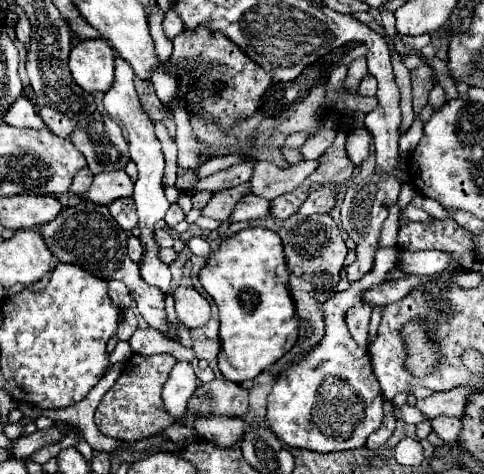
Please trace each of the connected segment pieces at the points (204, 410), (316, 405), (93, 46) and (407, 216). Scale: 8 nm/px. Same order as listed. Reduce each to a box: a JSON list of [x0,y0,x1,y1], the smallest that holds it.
[[188,380,248,422],[266,248,398,452],[68,38,114,92],[400,204,432,222]]

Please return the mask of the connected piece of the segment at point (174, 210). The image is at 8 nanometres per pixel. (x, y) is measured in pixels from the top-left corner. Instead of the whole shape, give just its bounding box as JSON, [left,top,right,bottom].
[164,203,184,229]

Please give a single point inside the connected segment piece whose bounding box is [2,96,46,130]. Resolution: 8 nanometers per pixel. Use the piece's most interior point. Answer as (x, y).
(21, 113)

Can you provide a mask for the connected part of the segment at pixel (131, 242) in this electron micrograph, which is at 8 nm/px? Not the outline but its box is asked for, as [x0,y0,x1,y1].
[128,236,142,262]

